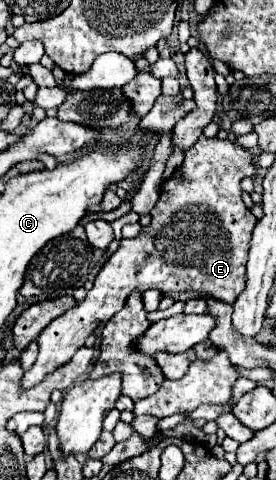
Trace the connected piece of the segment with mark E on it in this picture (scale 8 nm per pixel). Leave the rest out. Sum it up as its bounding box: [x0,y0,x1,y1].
[22,136,256,388]

